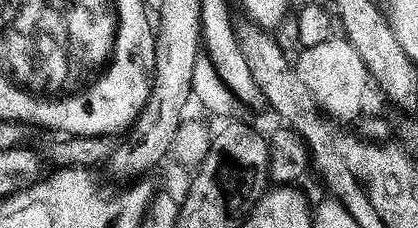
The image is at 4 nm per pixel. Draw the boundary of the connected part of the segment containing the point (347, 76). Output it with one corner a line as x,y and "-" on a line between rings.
331,37
320,45
305,48
301,54
298,63
296,59
296,70
319,108
334,121
356,118
362,111
364,68
354,46
345,37

